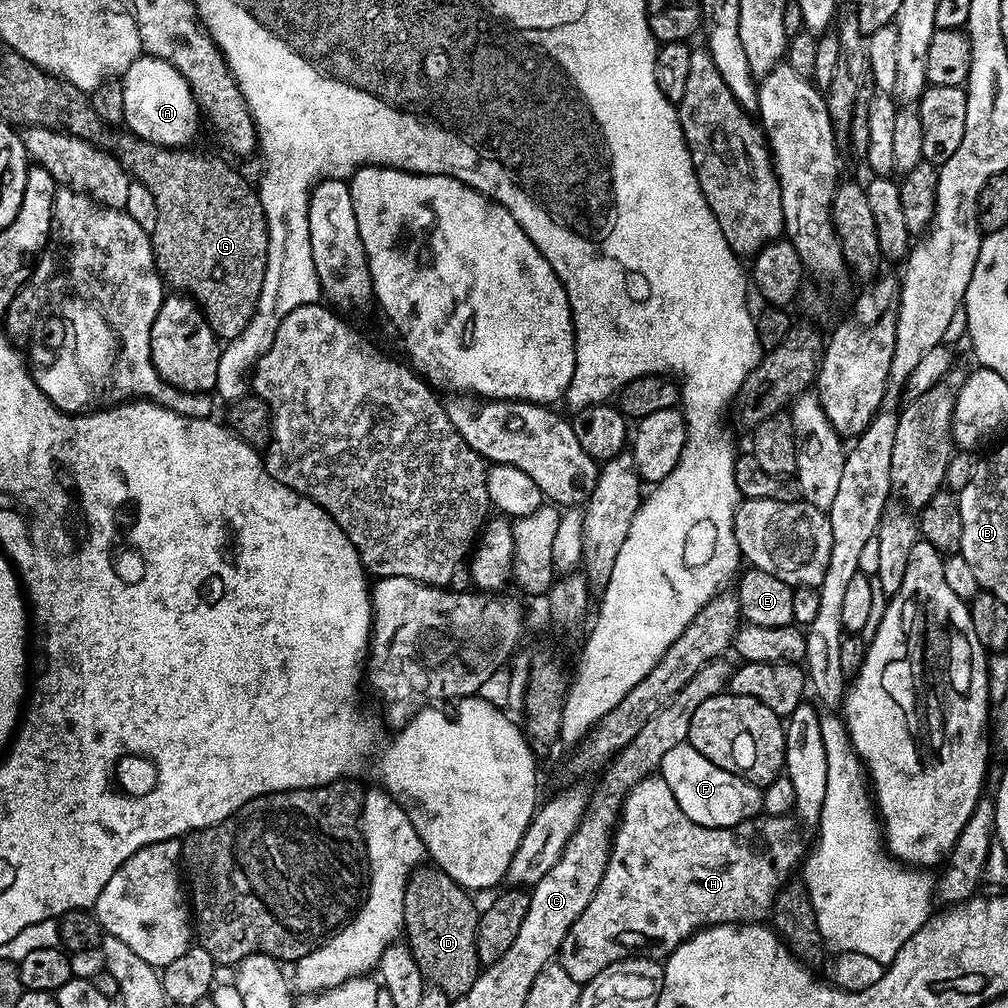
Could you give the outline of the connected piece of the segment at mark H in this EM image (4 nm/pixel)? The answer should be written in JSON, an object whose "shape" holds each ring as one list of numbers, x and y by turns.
{"shape":[[658,774,639,780,624,797,620,819,612,837,612,853,606,874,586,910,566,934,558,953,558,963,582,986,599,972,643,954,648,958,666,958,680,943,713,924,760,922,772,911,780,888,805,859,804,832,791,815,761,814,743,820,732,828,707,828,690,822,678,806,670,786]]}

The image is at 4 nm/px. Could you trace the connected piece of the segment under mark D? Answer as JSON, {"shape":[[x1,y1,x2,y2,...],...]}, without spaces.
{"shape":[[421,866,412,873,406,886,404,899,403,935,412,950,418,970,429,985,440,988,451,998,464,996,470,986,474,986,482,965,476,953,476,931,480,921,481,909,471,900,469,889,461,888,444,871,435,866]]}

